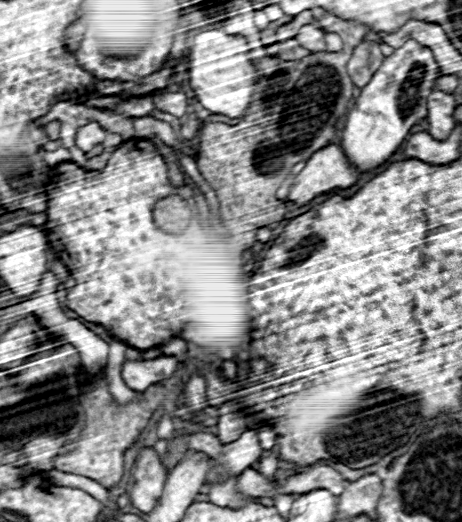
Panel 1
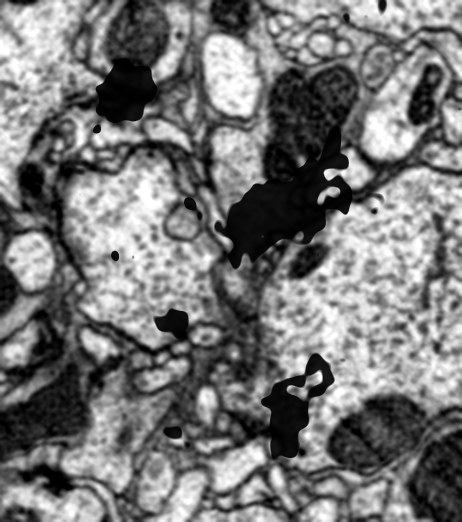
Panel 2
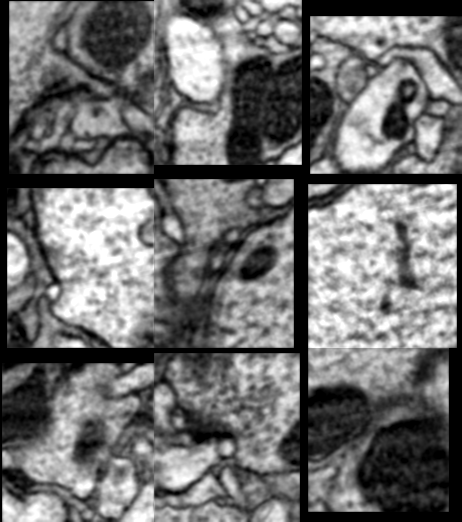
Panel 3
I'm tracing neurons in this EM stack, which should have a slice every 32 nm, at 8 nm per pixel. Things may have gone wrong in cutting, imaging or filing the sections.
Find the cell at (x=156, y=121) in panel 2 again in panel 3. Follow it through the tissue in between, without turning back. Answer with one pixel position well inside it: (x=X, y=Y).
(x=138, y=121)

